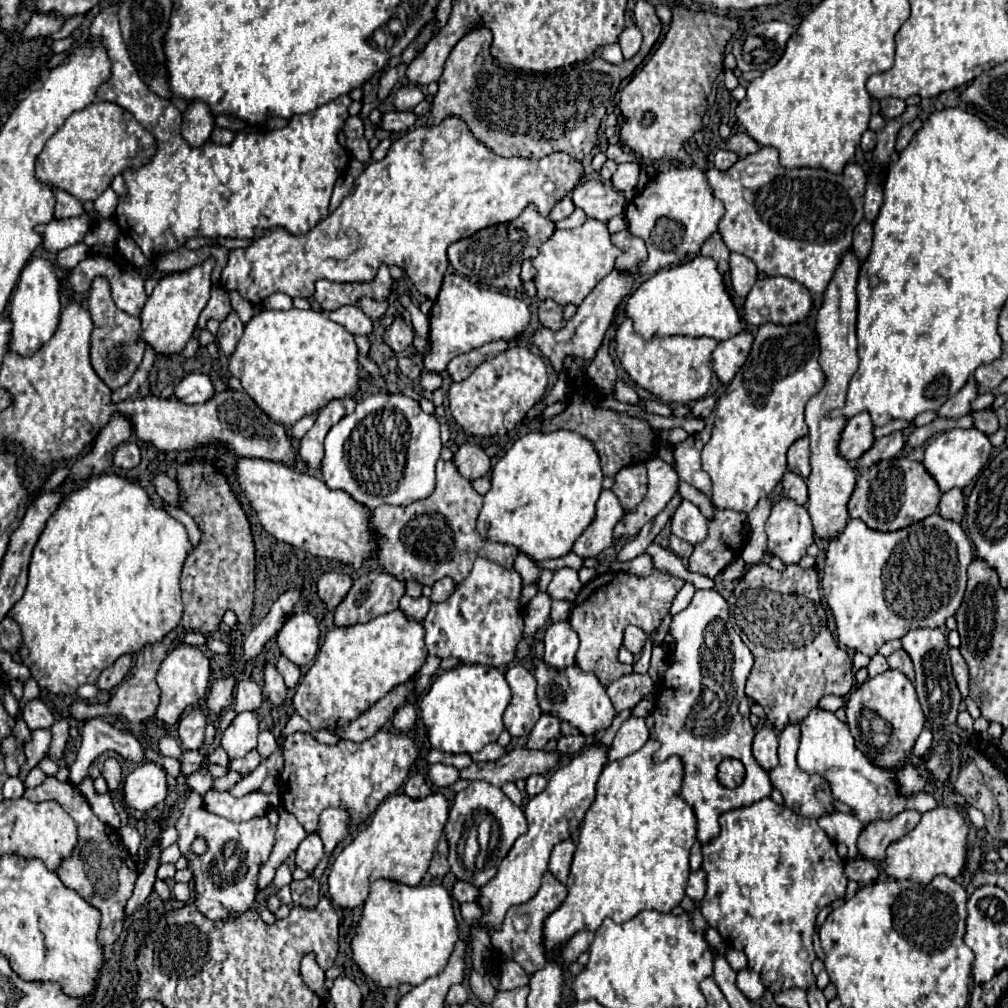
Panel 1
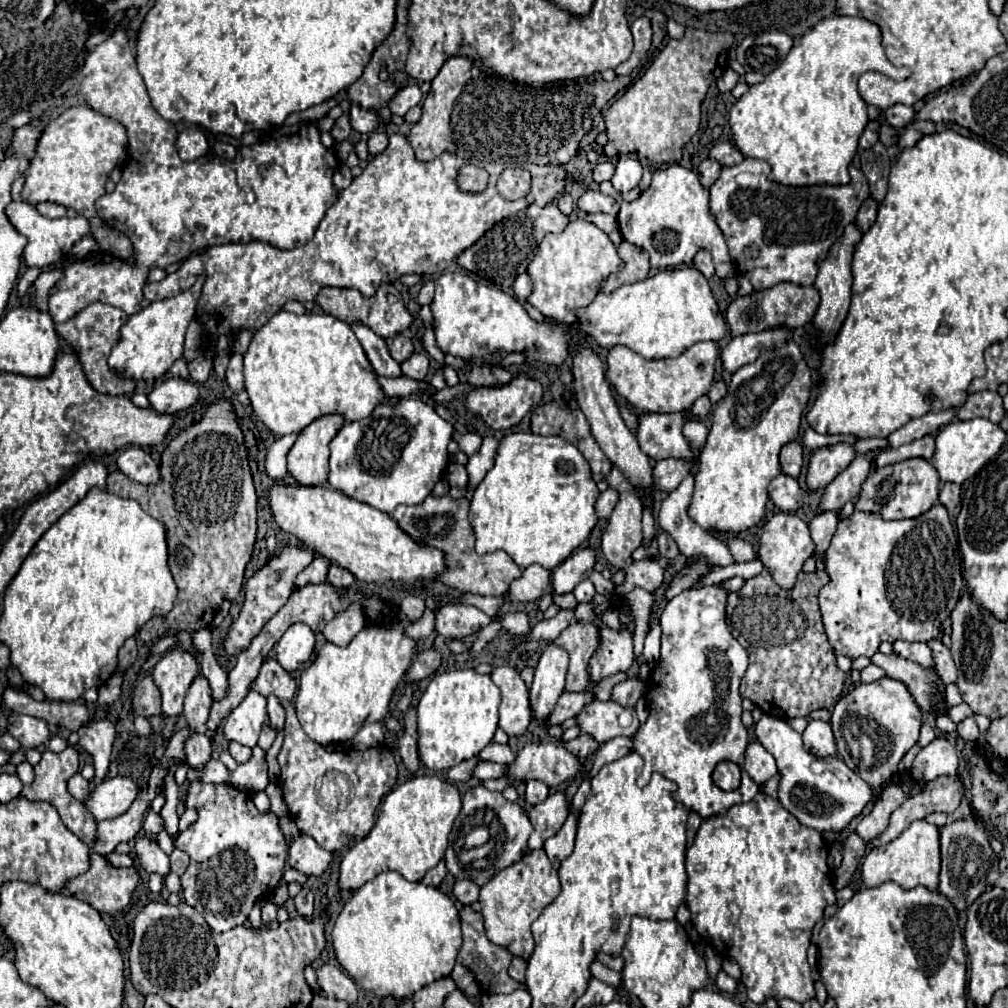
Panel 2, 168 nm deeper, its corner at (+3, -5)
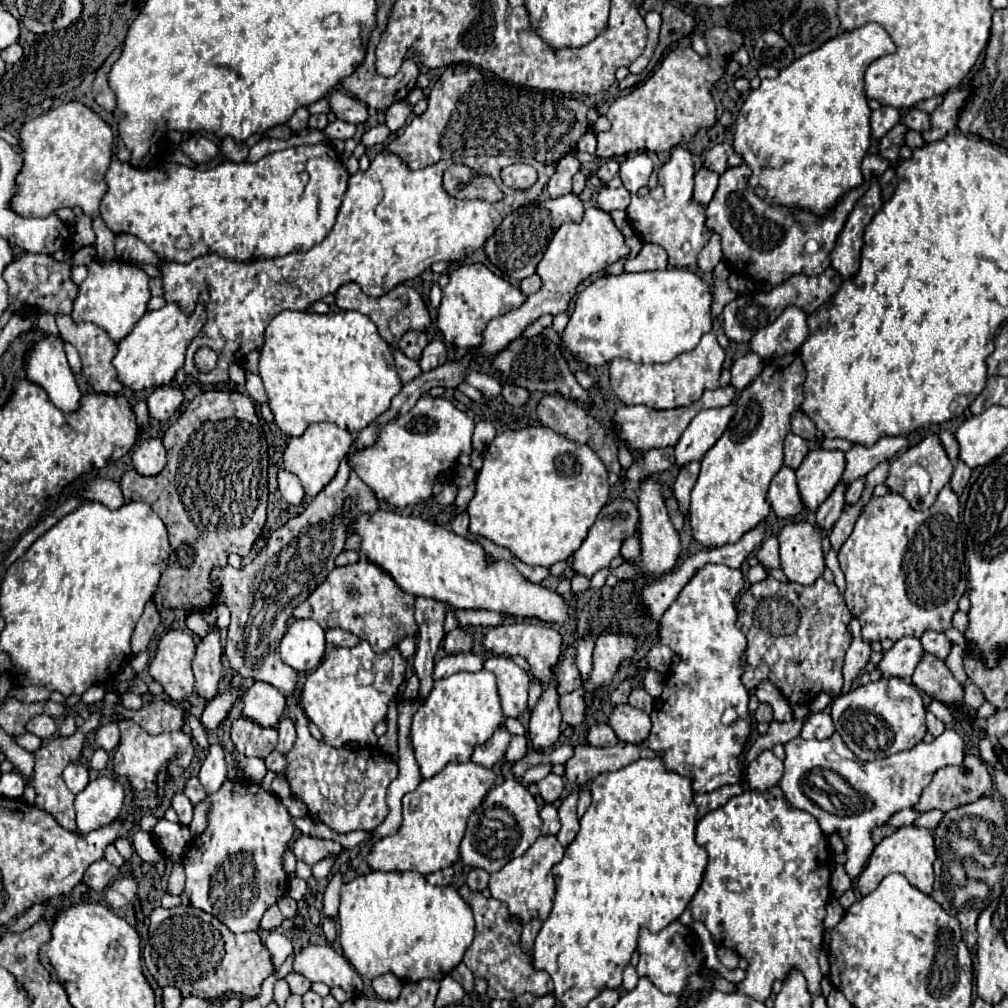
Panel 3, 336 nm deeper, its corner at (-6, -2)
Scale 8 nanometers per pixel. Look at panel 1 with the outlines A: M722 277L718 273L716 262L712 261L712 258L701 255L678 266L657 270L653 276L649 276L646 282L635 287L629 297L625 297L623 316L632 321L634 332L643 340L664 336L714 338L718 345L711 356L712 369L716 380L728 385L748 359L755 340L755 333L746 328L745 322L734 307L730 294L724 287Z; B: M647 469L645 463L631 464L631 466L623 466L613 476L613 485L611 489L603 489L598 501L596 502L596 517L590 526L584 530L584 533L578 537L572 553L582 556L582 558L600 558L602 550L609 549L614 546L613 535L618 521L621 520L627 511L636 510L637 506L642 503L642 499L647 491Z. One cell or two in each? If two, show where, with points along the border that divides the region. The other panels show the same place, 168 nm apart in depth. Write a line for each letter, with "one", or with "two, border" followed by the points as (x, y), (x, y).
A: two, border (746, 328), (732, 337), (718, 342)
B: two, border (611, 488), (611, 491), (625, 512)

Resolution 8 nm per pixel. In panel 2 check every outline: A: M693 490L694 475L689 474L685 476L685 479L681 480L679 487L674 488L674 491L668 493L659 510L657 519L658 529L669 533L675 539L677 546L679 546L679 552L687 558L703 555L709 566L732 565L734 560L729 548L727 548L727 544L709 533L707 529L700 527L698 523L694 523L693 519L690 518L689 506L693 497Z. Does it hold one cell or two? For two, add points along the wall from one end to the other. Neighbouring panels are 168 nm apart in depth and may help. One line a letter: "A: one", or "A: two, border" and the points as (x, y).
A: one

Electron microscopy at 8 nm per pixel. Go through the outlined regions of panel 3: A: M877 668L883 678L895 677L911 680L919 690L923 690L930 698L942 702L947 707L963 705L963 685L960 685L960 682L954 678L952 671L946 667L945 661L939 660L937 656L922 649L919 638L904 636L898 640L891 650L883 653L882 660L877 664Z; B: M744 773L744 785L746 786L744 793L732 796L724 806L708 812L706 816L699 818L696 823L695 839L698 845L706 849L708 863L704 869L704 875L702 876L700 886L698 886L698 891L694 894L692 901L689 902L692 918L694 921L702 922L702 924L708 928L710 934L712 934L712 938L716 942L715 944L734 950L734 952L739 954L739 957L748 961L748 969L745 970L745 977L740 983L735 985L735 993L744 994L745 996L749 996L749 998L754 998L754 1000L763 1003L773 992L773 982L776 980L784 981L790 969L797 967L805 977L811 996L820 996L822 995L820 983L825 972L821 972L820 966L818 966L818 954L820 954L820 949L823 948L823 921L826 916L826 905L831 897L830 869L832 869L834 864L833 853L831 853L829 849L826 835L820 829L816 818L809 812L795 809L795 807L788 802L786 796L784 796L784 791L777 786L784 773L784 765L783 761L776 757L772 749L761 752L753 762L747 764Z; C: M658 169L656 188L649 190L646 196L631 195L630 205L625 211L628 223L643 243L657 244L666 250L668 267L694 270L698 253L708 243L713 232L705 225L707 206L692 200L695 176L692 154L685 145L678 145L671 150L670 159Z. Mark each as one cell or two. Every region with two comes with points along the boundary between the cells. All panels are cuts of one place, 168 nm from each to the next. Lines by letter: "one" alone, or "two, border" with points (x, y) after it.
A: two, border (925, 652), (915, 665), (910, 679)
B: two, border (776, 786), (769, 787), (764, 791), (746, 788)
C: one

